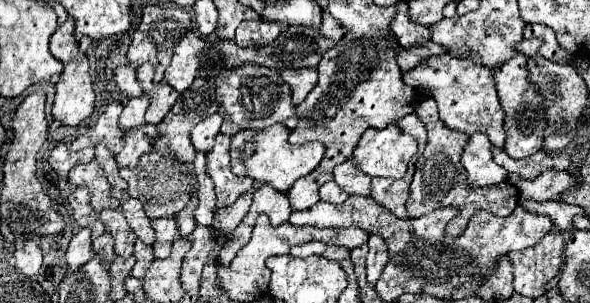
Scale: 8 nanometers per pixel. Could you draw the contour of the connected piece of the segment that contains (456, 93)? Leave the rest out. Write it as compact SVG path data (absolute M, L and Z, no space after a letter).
M440 54L430 56L422 60L416 68L402 74L402 80L412 88L428 88L430 96L436 100L440 108L440 120L446 128L458 130L464 134L476 134L484 132L492 146L504 148L506 142L506 130L504 130L504 110L498 102L496 94L496 82L492 82L492 70L482 66L478 54L472 54L468 58L458 58L452 54Z

